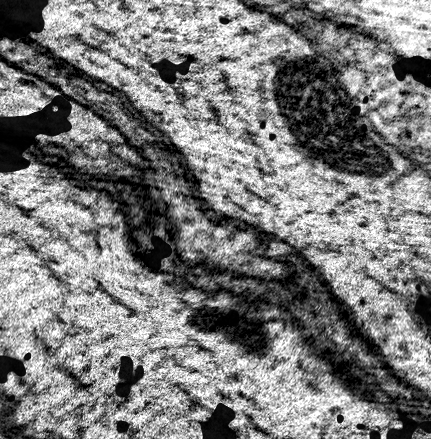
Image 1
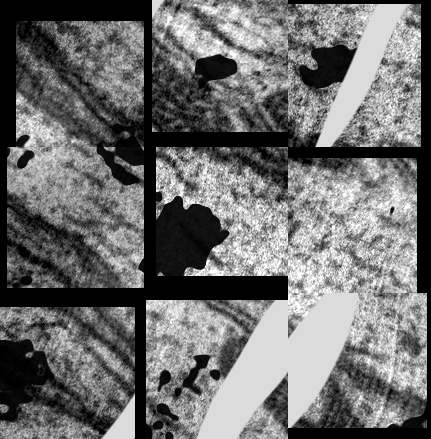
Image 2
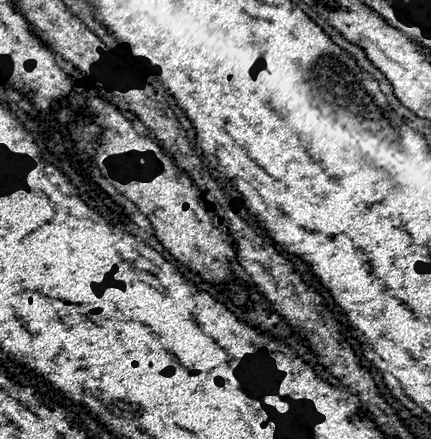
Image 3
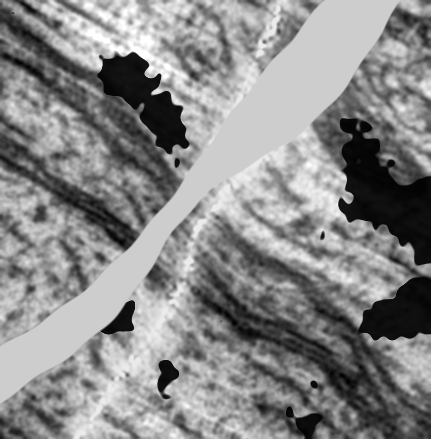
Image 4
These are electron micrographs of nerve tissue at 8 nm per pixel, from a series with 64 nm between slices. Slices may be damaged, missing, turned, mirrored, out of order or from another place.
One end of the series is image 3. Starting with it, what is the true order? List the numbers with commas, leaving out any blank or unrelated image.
3, 2, 4, 1

